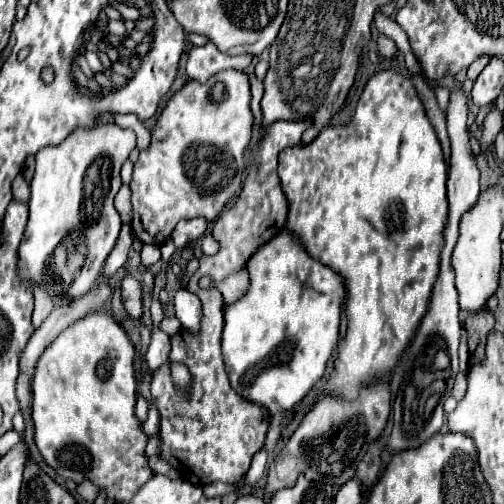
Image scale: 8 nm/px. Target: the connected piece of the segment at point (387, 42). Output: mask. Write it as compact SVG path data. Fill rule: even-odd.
M384 34L378 36L378 52L386 58L396 58L398 56L398 52L394 52L394 48L392 48L392 38L388 38Z

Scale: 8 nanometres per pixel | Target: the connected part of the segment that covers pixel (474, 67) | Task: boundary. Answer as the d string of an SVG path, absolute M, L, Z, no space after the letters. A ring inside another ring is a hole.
M478 56L478 58L470 64L470 68L468 68L468 78L474 80L474 78L482 72L482 68L484 68L488 62L490 62L490 56Z

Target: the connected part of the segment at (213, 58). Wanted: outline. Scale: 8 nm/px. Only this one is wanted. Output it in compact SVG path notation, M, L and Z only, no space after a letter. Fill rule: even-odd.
M206 42L204 46L196 46L188 54L188 64L186 72L192 80L206 82L212 74L226 70L226 68L236 68L236 70L246 70L248 64L252 62L252 54L236 54L230 56L222 50L216 48L214 42Z

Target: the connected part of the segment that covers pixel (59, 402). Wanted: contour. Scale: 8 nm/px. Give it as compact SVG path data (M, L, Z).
M98 310L76 320L56 338L56 342L52 342L52 346L48 346L32 380L34 440L44 460L62 478L74 480L76 484L90 478L106 492L108 498L116 498L116 502L128 502L128 498L132 498L132 494L153 474L145 453L148 438L134 416L136 378L132 364L134 346L128 334L108 312Z

